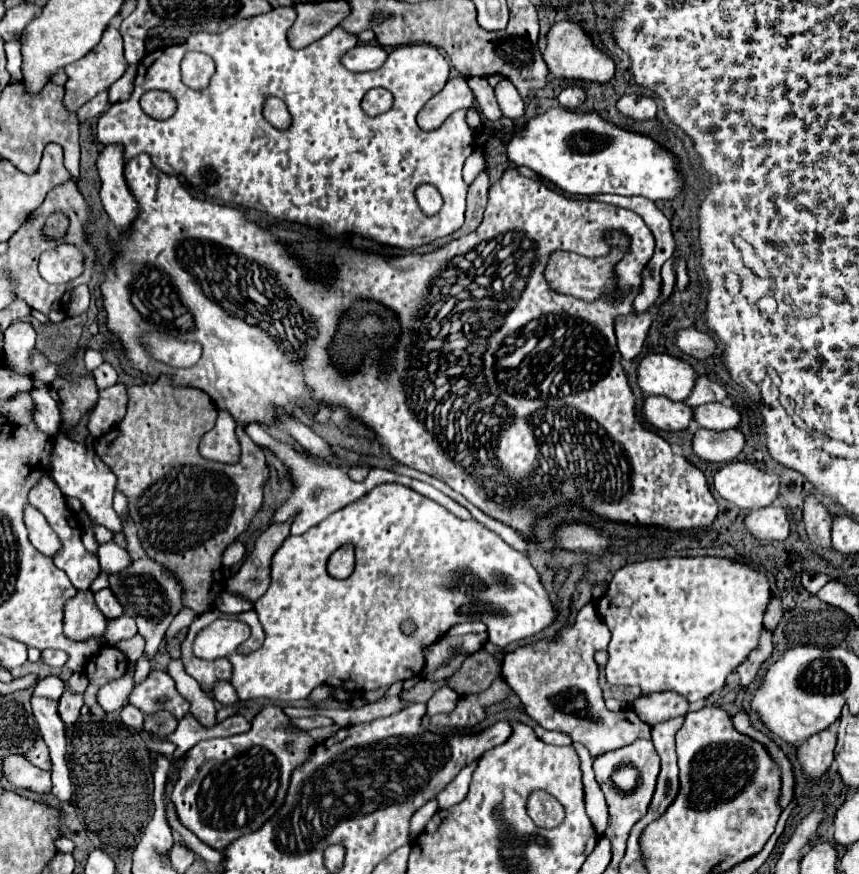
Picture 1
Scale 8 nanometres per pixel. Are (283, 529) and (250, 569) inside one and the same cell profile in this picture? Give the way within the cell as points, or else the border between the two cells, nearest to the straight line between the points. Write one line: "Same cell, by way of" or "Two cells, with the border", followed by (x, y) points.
Same cell, by way of (250, 567)

